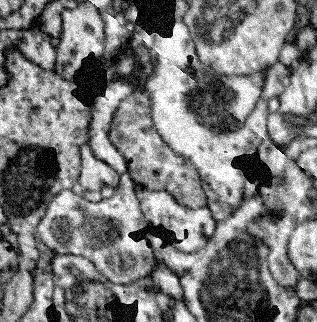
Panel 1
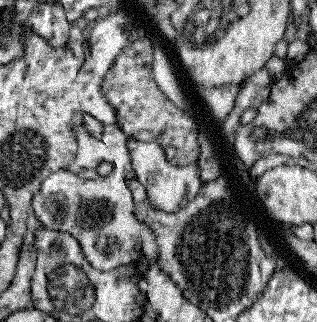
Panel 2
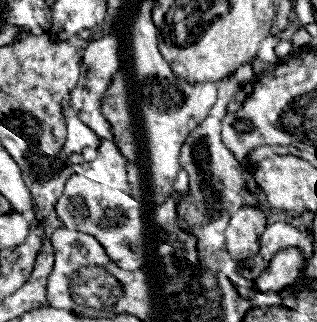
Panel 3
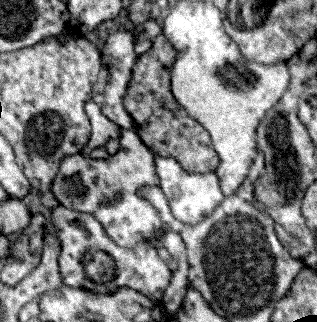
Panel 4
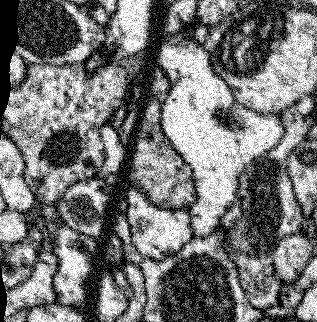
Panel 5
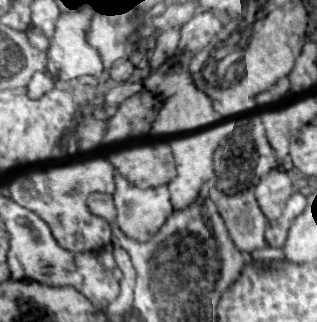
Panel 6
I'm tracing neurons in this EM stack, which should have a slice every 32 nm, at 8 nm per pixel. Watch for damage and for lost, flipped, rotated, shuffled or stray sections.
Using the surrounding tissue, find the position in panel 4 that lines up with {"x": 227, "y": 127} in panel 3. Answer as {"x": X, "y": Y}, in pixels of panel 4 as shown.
{"x": 305, "y": 104}

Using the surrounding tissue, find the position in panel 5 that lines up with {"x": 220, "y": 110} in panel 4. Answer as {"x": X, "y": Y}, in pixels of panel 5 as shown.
{"x": 206, "y": 149}

